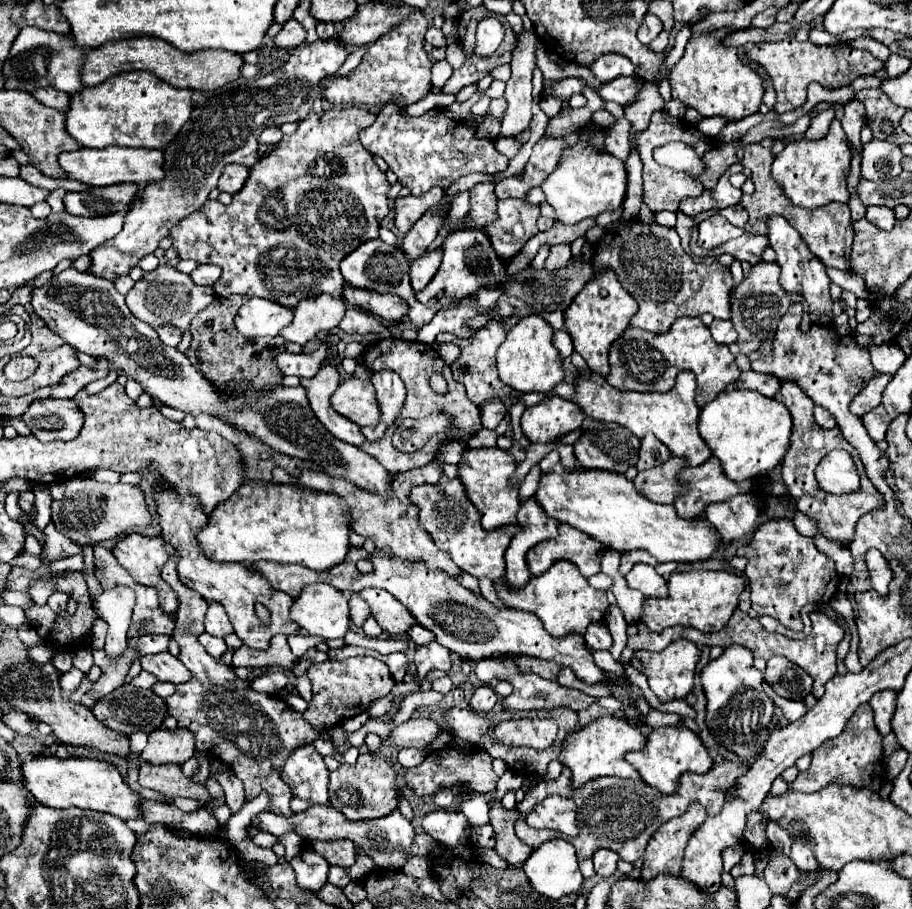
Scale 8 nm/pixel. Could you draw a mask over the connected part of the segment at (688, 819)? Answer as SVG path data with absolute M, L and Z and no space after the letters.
M694 802L679 818L661 824L643 854L641 880L649 882L657 874L679 874L685 846L705 820L705 808Z

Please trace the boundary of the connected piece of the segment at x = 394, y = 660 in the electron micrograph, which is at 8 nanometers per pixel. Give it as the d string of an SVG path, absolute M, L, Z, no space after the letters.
M373 652L373 656L379 658L379 660L383 660L383 662L387 662L389 670L393 672L393 678L403 678L405 672L407 672L407 668L409 668L409 664L405 664L405 654L389 654L389 656L381 656L379 652Z

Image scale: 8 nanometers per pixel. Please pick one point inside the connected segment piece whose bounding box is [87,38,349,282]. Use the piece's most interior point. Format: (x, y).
(223, 130)

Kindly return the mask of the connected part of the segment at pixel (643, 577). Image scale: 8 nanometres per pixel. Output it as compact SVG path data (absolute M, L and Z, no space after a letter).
M635 564L631 572L625 576L629 586L643 592L643 596L657 596L665 598L667 596L667 582L663 576L657 574L657 570L649 564Z

